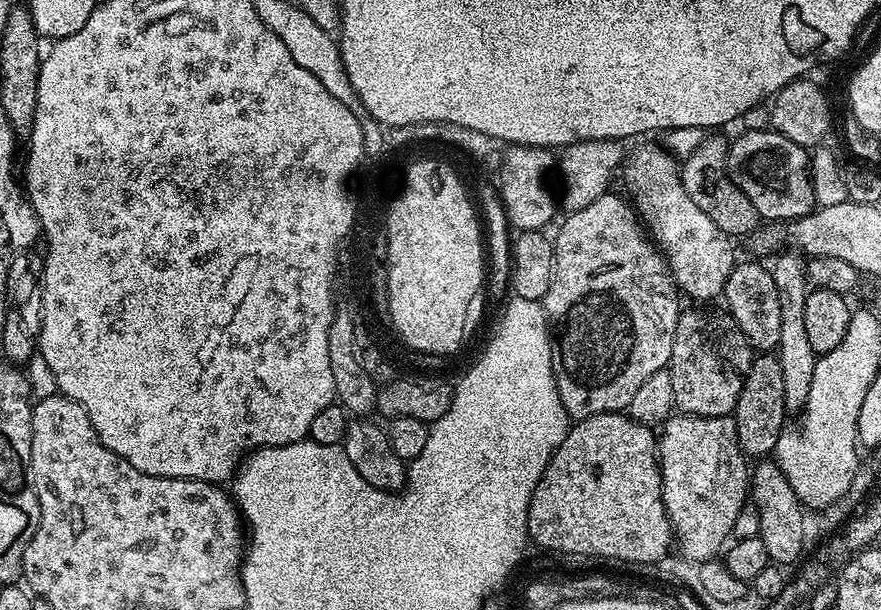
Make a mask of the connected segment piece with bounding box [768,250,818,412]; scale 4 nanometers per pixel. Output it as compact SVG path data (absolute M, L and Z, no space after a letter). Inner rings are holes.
M790 250L784 252L784 254L780 252L771 257L772 264L769 263L768 269L778 289L778 300L781 307L782 327L776 357L782 366L785 409L790 412L792 410L798 412L803 409L806 398L809 397L818 353L814 351L806 331L805 308L806 298L810 291L807 263L799 253Z

